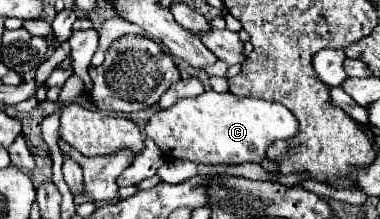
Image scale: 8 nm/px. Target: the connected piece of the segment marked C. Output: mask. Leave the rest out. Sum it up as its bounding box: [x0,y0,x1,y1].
[146,90,298,166]

